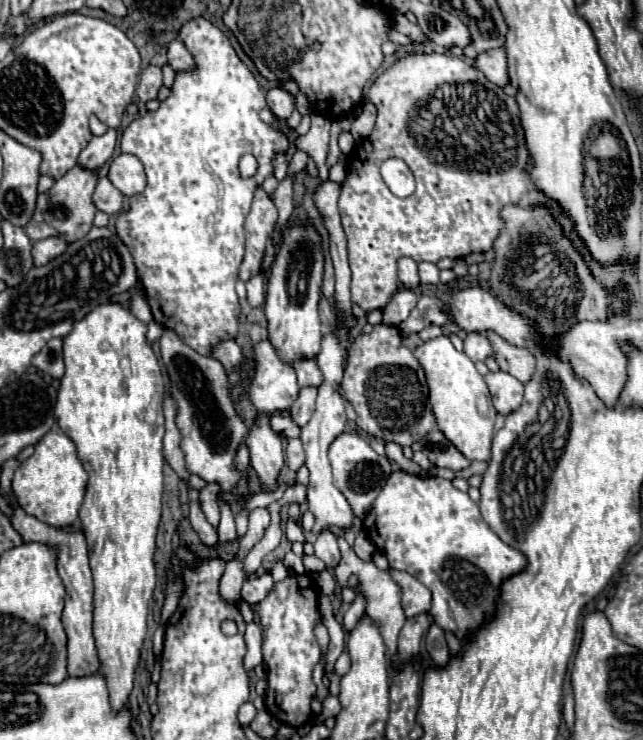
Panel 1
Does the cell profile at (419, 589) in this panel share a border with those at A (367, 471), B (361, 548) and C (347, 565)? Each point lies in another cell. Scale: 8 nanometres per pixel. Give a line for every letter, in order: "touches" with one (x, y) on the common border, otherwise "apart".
A: apart
B: apart
C: touches (401, 593)

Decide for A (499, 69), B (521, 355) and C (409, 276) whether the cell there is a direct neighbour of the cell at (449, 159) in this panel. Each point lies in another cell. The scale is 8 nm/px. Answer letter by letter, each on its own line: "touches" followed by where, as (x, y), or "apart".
A: touches (485, 76)
B: apart
C: touches (397, 262)

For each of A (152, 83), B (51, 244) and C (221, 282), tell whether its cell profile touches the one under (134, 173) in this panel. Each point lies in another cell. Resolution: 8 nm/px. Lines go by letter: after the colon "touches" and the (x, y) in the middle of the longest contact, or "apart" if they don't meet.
A: apart
B: apart
C: touches (143, 169)

